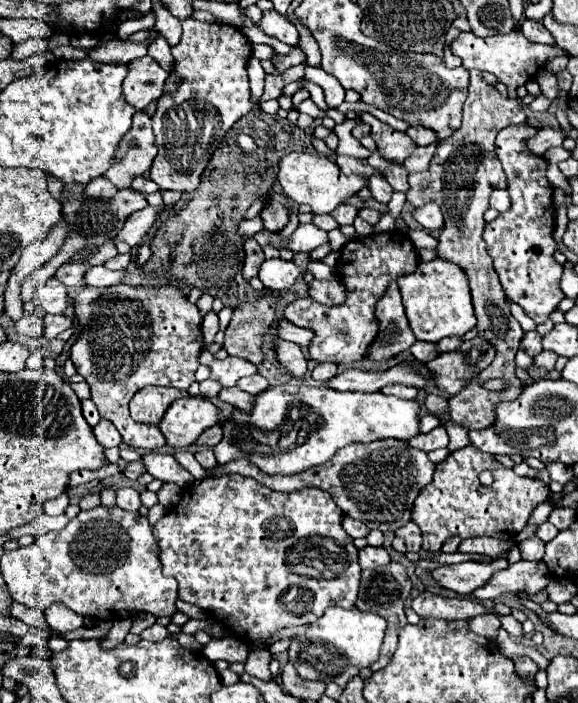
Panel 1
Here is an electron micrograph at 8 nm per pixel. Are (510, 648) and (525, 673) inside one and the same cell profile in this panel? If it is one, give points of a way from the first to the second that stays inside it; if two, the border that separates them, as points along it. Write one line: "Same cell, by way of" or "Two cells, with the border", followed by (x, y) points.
Two cells, with the border (513, 660), (520, 656), (528, 656), (530, 657), (530, 659), (533, 659), (538, 664), (538, 667), (540, 669)

